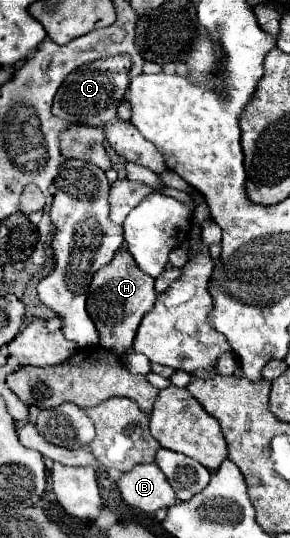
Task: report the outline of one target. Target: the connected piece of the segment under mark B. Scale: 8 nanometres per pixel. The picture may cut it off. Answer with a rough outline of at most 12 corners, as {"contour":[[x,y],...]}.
{"contour":[[138,464],[118,480],[122,500],[142,512],[176,502],[164,472]]}

